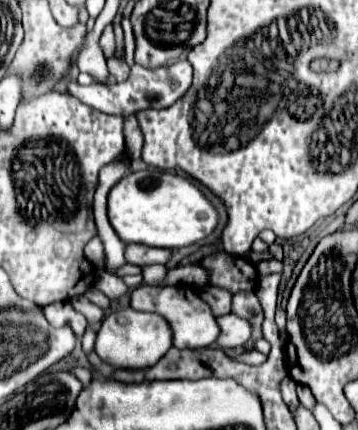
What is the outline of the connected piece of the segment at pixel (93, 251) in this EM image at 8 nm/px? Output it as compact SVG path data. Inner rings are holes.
M93 237L87 245L85 245L85 257L93 259L93 263L97 263L101 269L105 267L105 251L103 251L103 243L99 237Z

